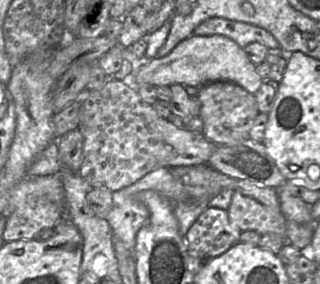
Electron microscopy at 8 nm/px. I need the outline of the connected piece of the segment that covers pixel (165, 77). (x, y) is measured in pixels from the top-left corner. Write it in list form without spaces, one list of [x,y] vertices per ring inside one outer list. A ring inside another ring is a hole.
[[[191,35],[181,41],[175,48],[162,58],[155,57],[139,69],[136,83],[148,83],[154,86],[180,84],[182,86],[201,87],[215,81],[230,81],[251,94],[255,94],[262,83],[244,48],[232,39],[223,35],[196,36]]]

